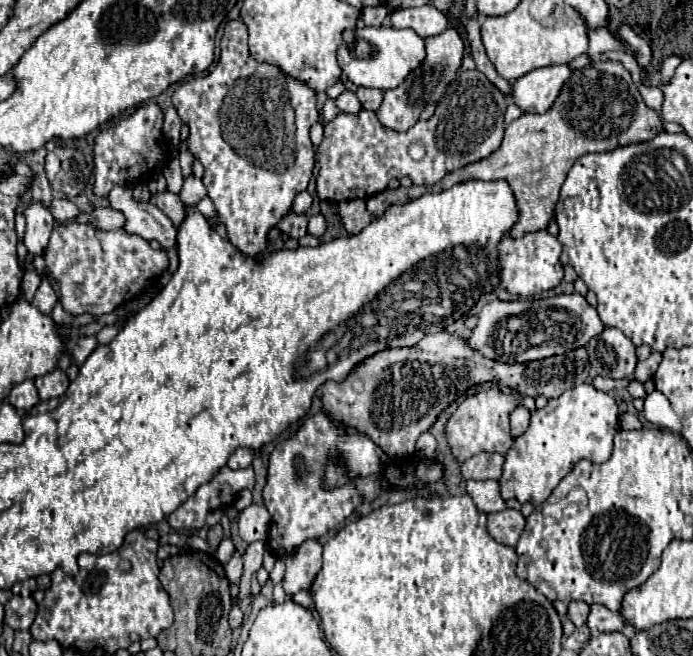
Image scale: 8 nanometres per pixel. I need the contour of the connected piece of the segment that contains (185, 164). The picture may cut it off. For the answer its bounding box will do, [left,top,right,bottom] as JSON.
[180,150,196,178]

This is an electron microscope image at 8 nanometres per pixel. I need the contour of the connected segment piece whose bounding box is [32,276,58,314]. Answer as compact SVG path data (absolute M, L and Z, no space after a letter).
M44 276L42 282L40 282L40 286L38 286L38 290L36 290L36 294L34 294L32 304L34 304L38 310L42 310L44 314L50 314L52 308L54 308L54 304L56 304L56 300L58 300L58 296L56 296L56 292L54 292L50 280Z

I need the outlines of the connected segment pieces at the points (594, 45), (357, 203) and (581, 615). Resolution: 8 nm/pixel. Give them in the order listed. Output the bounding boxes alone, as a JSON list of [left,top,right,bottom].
[[588,26,628,58],[340,200,372,234],[568,602,590,628]]

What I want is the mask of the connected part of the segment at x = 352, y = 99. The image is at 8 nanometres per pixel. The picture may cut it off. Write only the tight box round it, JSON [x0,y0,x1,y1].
[336,90,362,114]

